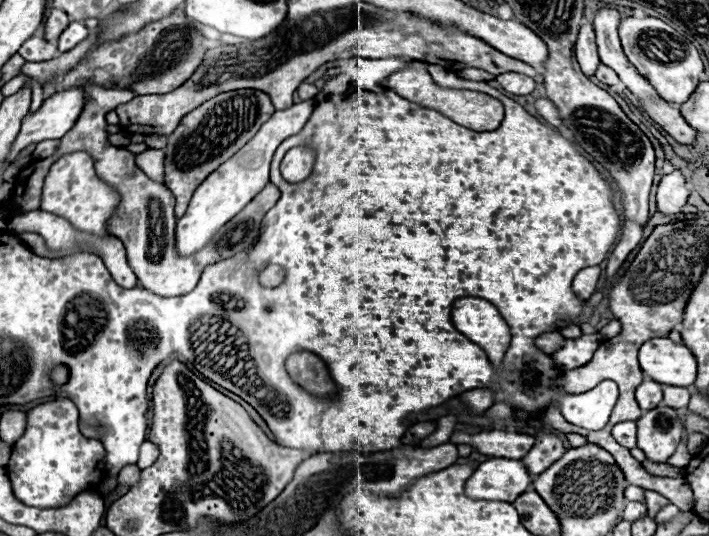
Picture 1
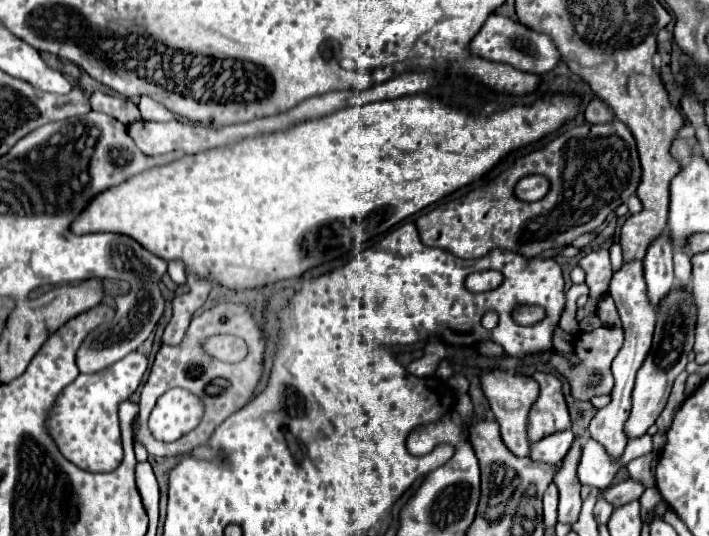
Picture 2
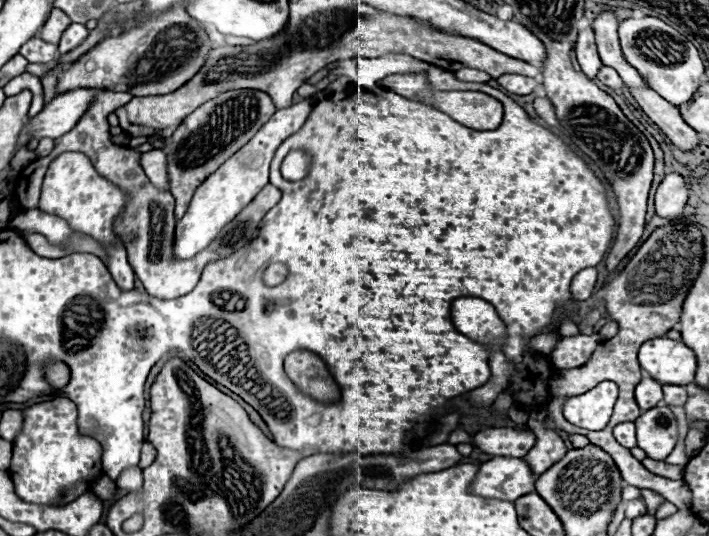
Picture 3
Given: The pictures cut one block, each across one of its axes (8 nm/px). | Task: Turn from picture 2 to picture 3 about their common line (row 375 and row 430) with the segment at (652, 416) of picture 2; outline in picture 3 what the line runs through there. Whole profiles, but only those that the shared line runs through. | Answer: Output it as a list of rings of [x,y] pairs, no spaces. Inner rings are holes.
[[[668,406],[650,408],[636,420],[638,448],[646,452],[648,458],[664,462],[678,442],[678,424],[674,412]]]

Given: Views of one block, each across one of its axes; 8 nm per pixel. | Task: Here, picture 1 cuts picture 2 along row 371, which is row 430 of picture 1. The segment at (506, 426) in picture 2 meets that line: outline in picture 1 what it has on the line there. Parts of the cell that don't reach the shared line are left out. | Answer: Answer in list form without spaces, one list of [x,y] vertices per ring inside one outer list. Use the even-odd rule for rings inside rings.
[[[490,430],[490,432],[480,432],[476,436],[467,435],[461,432],[454,433],[450,442],[455,444],[466,444],[478,450],[484,456],[490,458],[510,458],[510,460],[520,460],[524,458],[530,448],[534,446],[534,438],[526,434],[512,434],[512,432],[500,432],[500,430]]]

